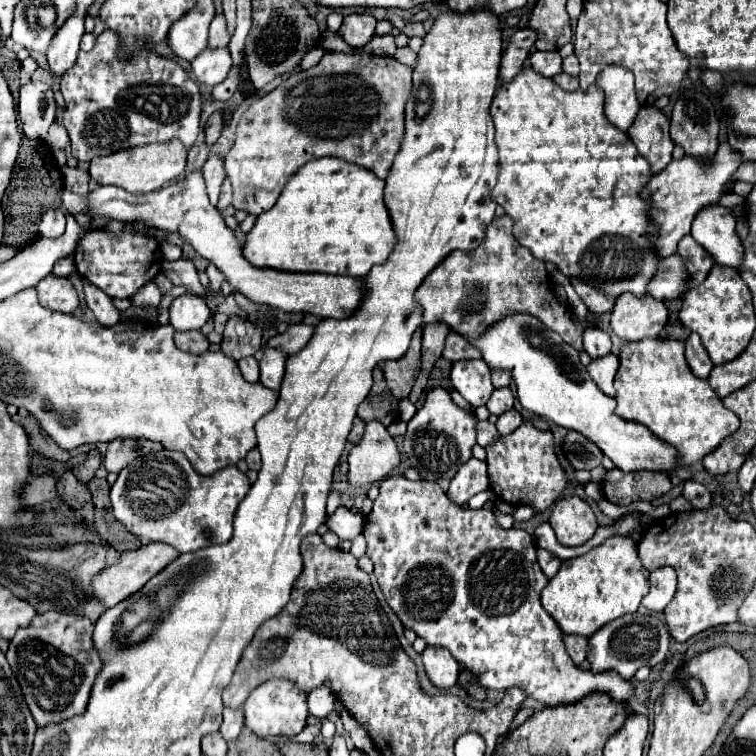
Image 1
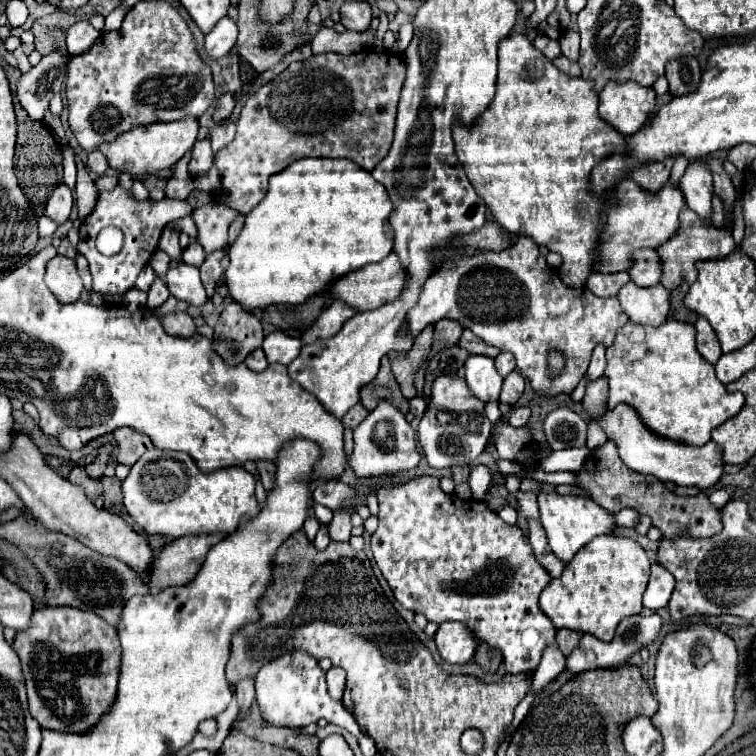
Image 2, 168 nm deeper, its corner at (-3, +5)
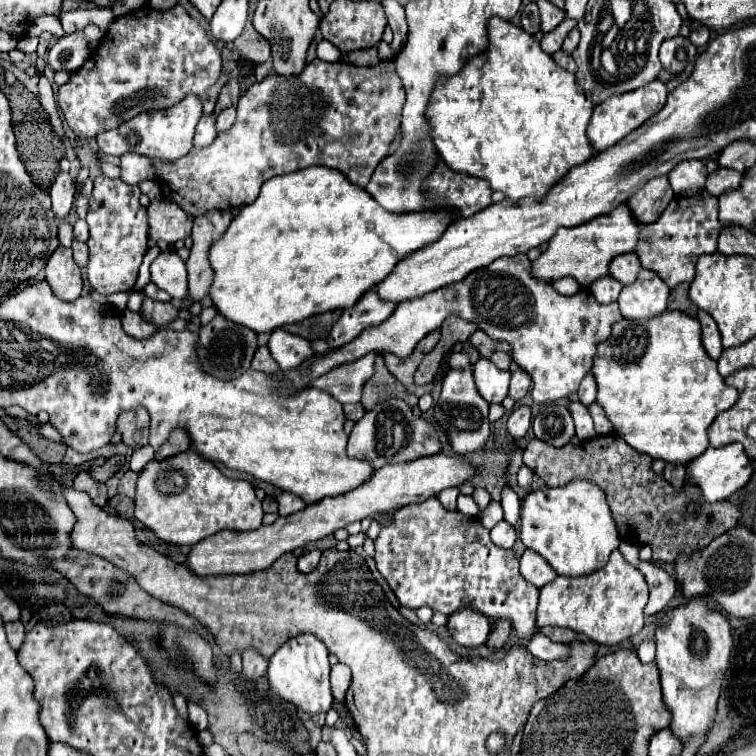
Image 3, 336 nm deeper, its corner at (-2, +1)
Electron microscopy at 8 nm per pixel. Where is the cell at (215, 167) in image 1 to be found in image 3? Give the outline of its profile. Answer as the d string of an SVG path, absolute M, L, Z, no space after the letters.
M234 106L222 110L220 116L216 118L216 132L222 134L224 130L228 130L228 128L234 124L234 120L236 120L236 108L234 108Z

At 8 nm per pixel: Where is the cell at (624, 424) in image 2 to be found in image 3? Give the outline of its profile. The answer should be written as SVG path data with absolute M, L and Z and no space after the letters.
M728 444L722 448L706 448L704 454L700 454L698 458L694 458L692 462L686 464L686 478L690 486L700 488L700 494L706 502L718 502L718 500L726 500L730 494L742 490L748 480L752 476L752 462L750 458L744 454L744 448L740 448L738 444Z

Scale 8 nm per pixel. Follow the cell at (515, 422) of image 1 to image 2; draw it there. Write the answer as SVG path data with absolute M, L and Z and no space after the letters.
M515 406L515 408L511 410L509 424L511 424L513 428L521 428L521 426L527 424L529 416L531 416L531 410L529 410L529 408L525 408L525 406Z

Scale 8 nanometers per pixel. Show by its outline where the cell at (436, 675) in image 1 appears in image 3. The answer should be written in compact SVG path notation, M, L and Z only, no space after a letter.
M460 610L458 614L452 614L446 624L448 634L452 640L466 648L476 648L486 642L490 632L490 620L474 610Z

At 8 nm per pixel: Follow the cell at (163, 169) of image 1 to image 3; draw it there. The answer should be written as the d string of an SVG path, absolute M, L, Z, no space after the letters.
M186 96L184 102L168 108L168 110L152 110L152 112L138 114L136 118L118 126L116 130L100 134L96 140L98 140L100 152L104 152L104 154L124 156L126 152L138 152L138 154L144 154L144 156L154 158L154 160L172 162L172 160L178 160L190 152L194 130L196 130L200 116L202 116L200 98Z

